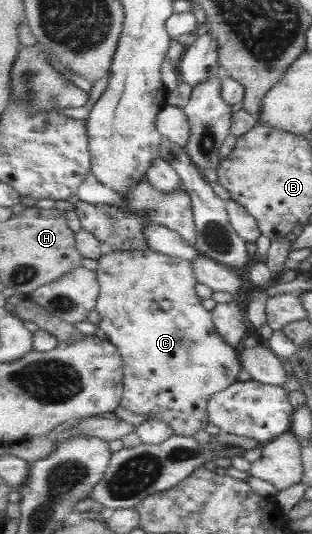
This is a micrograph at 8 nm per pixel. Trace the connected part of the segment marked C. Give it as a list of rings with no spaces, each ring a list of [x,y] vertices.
[[[109,250],[98,264],[96,272],[101,290],[96,311],[101,320],[97,326],[108,340],[118,345],[125,361],[124,391],[119,406],[166,422],[175,430],[175,435],[192,437],[210,422],[207,407],[212,396],[237,382],[244,368],[240,349],[221,336],[212,312],[201,304],[195,292],[198,277],[190,260],[153,250]]]

